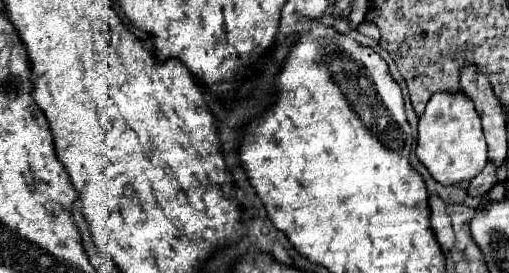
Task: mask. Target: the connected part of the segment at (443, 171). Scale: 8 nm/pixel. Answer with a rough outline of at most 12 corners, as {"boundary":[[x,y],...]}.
{"boundary":[[438,91],[416,155],[444,185],[466,183],[488,151],[474,103]]}

